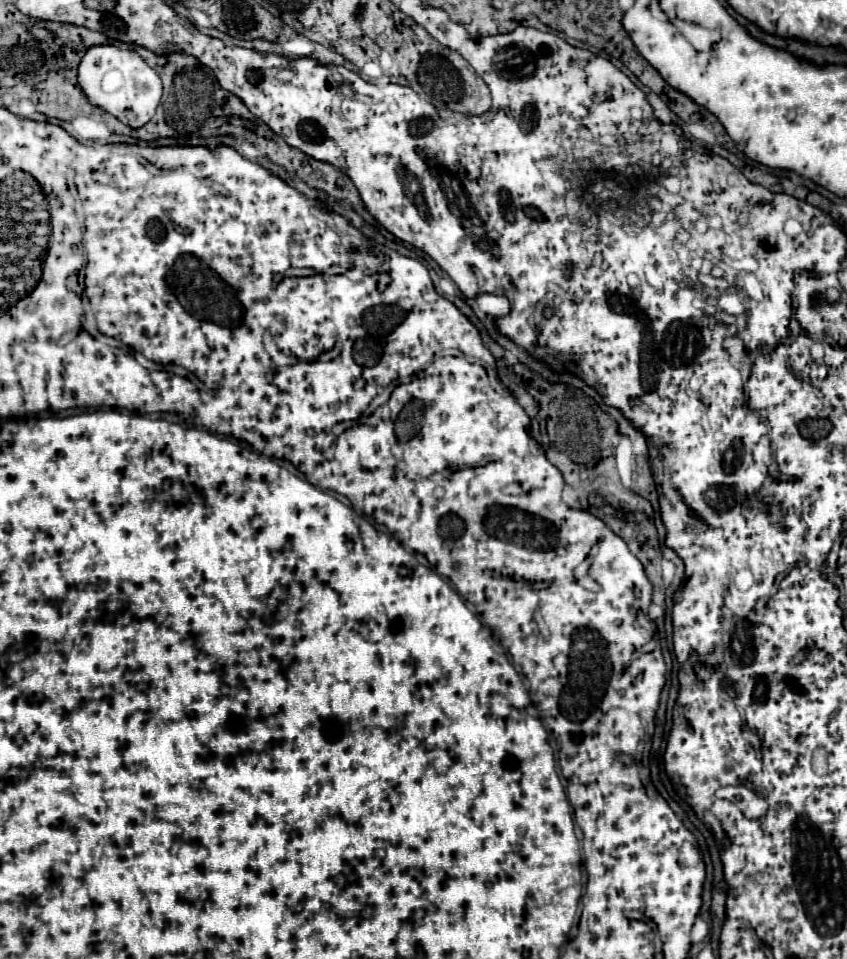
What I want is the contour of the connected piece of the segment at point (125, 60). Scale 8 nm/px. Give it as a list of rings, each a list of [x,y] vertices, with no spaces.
[[[116,46],[88,48],[78,66],[78,82],[92,104],[102,106],[130,128],[144,126],[156,114],[162,98],[160,76],[134,50],[120,50]]]

